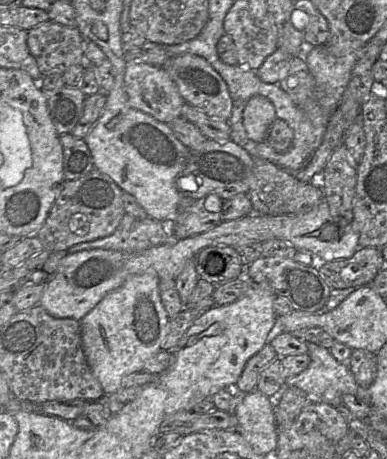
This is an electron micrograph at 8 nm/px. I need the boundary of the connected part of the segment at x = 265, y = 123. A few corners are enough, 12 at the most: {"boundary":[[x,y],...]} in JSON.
{"boundary":[[261,95],[247,100],[243,126],[254,142],[266,140],[276,114]]}

